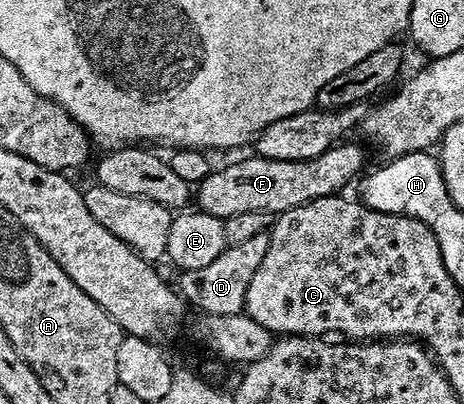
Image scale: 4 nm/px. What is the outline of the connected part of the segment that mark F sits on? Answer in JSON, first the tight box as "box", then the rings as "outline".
{"box":[197,145,362,219],"outline":[[[346,145],[334,146],[312,160],[268,160],[251,156],[219,170],[217,167],[204,181],[197,183],[197,209],[221,219],[236,216],[239,212],[268,212],[277,216],[300,204],[345,191],[342,189],[354,177],[359,177],[358,169],[362,166],[361,148]]]}

